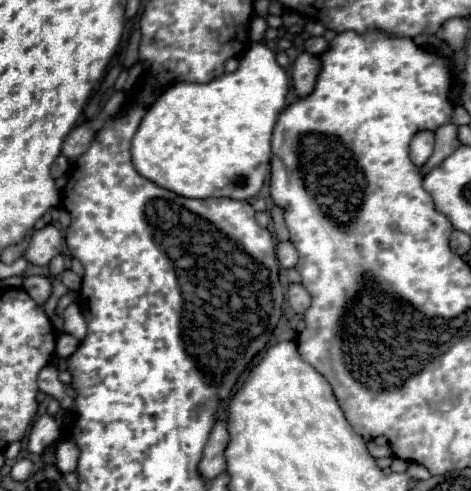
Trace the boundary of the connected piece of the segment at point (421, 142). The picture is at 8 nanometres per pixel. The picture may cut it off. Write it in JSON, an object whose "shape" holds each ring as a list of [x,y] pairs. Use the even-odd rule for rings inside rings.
{"shape":[[[429,130],[417,132],[413,136],[413,154],[409,154],[411,162],[415,166],[423,166],[427,162],[427,158],[433,154],[433,144],[435,144],[435,134],[433,132],[429,132]]]}

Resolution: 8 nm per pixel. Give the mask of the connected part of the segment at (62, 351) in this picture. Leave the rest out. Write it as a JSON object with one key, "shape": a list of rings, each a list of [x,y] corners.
{"shape":[[[61,334],[59,340],[57,340],[57,348],[55,348],[55,352],[57,352],[57,356],[67,358],[67,356],[71,356],[71,354],[75,352],[77,346],[79,346],[79,342],[77,342],[73,336],[69,336],[69,334]]]}

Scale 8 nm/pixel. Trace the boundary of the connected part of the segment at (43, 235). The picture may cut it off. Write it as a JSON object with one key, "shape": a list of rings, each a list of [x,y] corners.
{"shape":[[[45,226],[41,230],[37,230],[29,242],[29,248],[25,250],[25,258],[31,262],[31,264],[37,264],[37,266],[45,266],[51,262],[53,256],[57,256],[61,252],[61,234],[55,226]]]}

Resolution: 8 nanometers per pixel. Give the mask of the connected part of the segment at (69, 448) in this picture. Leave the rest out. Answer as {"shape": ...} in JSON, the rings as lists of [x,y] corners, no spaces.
{"shape":[[[61,440],[59,444],[57,444],[57,452],[55,452],[55,456],[57,456],[57,468],[63,472],[63,474],[67,474],[67,472],[73,472],[75,468],[77,468],[77,460],[79,460],[79,450],[77,450],[77,446],[73,444],[73,442],[69,442],[69,440]]]}

